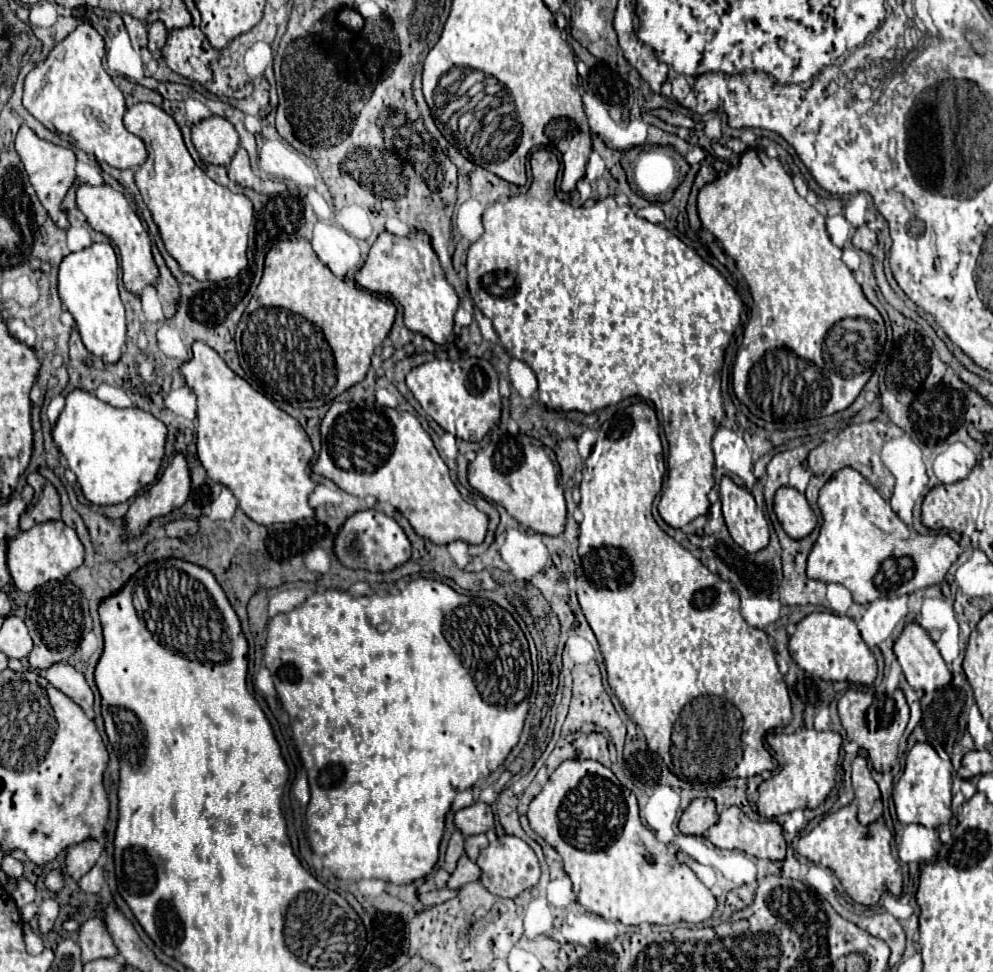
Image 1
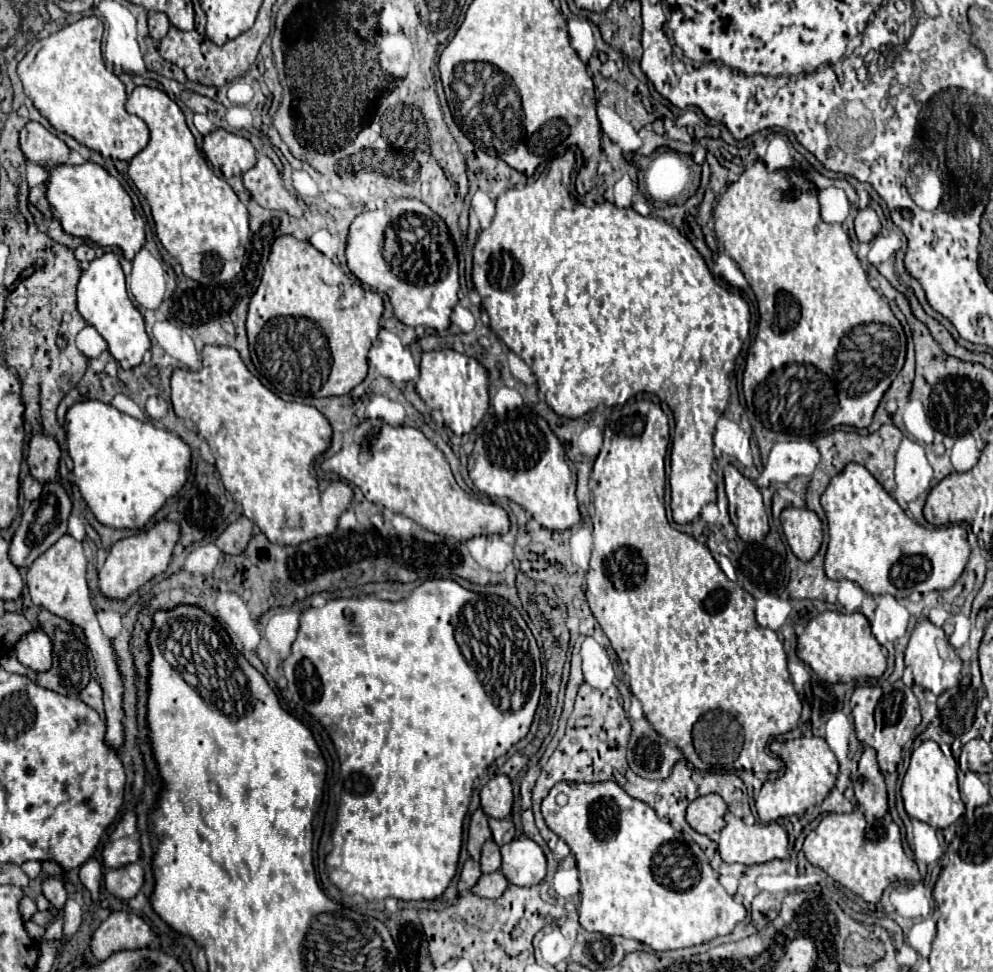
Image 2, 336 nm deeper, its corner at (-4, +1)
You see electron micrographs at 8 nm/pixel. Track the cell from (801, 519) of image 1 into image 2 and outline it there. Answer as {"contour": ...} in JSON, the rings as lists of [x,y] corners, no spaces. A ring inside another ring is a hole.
{"contour":[[[786,507],[780,521],[792,553],[800,561],[812,559],[822,543],[822,523],[818,515],[806,507]]]}

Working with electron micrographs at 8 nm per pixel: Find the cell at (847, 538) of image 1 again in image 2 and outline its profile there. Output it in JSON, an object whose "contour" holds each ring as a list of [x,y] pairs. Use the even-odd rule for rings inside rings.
{"contour":[[[848,463],[826,487],[822,495],[822,507],[826,511],[828,519],[828,551],[826,551],[826,561],[824,561],[824,571],[828,579],[834,581],[854,581],[856,585],[862,587],[864,593],[868,595],[894,595],[898,599],[908,597],[914,591],[928,593],[928,591],[942,591],[950,589],[960,573],[964,571],[970,555],[970,545],[966,541],[966,531],[959,524],[934,527],[926,529],[912,521],[902,507],[896,503],[892,495],[888,495],[882,485],[872,477],[872,473],[860,465],[860,463]]]}

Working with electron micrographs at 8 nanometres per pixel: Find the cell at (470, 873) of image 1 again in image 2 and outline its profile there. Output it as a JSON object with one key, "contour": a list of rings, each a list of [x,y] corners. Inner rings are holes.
{"contour":[[[488,839],[482,847],[482,857],[480,857],[480,869],[482,873],[492,873],[492,871],[498,871],[502,865],[502,859],[500,859],[500,849],[498,845]]]}

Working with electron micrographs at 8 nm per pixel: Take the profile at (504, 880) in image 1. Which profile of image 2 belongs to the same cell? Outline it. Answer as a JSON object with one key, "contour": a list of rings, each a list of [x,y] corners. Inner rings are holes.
{"contour":[[[528,837],[512,839],[500,847],[502,867],[500,873],[518,887],[532,887],[546,877],[544,851]]]}

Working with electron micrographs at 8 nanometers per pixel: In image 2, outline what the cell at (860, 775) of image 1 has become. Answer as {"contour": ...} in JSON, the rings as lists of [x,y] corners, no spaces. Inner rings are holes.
{"contour":[[[866,747],[858,761],[858,773],[854,777],[854,795],[868,821],[880,819],[888,811],[884,775],[878,769],[876,751],[872,747]]]}

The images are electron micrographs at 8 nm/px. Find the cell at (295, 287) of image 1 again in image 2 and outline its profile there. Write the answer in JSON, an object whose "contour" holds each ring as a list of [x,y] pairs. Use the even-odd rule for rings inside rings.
{"contour":[[[280,235],[272,245],[260,287],[256,289],[248,307],[246,331],[252,363],[260,373],[262,383],[278,395],[346,395],[366,377],[368,349],[378,337],[382,311],[384,301],[376,291],[362,287],[358,281],[352,281],[338,265],[334,265],[308,241],[298,241],[292,235]]]}

